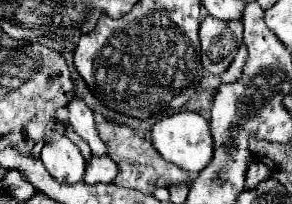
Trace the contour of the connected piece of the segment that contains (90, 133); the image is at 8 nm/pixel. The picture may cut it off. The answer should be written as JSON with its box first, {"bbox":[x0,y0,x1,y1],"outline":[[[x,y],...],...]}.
{"bbox":[66,98,106,156],"outline":[[[72,98],[68,102],[66,110],[70,112],[70,126],[90,146],[92,154],[96,154],[96,156],[106,154],[106,146],[104,146],[104,142],[100,142],[100,136],[96,134],[96,128],[94,128],[96,122],[94,122],[92,110],[86,108],[86,104],[78,98]]]}

